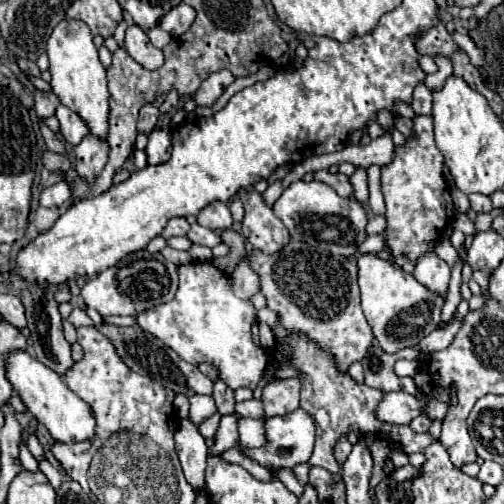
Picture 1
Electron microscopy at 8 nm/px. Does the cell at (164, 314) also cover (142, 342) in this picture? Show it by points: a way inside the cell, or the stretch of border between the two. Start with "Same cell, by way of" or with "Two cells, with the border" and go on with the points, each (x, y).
Two cells, with the border (138, 326), (162, 340), (168, 348), (174, 350), (186, 362), (198, 365)

